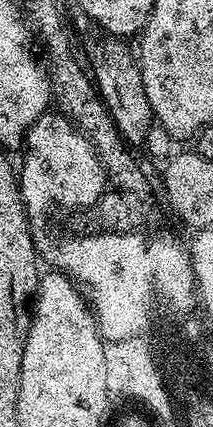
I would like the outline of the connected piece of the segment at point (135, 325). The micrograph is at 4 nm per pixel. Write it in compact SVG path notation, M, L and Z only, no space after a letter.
M47 110L42 113L42 117L33 124L26 133L26 143L24 145L24 151L22 156L22 168L20 164L20 187L22 189L22 205L26 207L26 218L30 222L30 231L34 237L34 247L38 249L40 253L40 260L43 265L49 266L51 269L63 272L64 275L69 276L75 284L81 286L81 289L87 296L88 303L94 313L94 318L98 322L98 331L102 333L103 337L108 339L114 339L118 336L130 335L131 332L145 328L153 320L160 317L171 317L174 314L180 314L182 317L189 317L189 312L196 308L196 285L194 283L194 260L190 256L190 249L178 236L158 236L154 241L149 244L145 240L141 231L130 232L113 232L109 230L100 230L102 232L90 232L87 236L69 236L66 232L57 232L56 229L50 228L50 215L57 210L58 204L62 208L86 208L97 205L99 200L102 199L103 193L108 188L108 177L105 165L102 164L101 158L98 156L97 150L87 139L85 133L79 129L73 120L69 120L68 117L63 116L61 112L57 110Z

